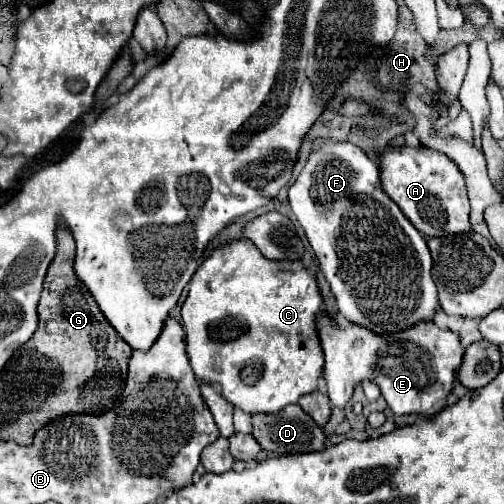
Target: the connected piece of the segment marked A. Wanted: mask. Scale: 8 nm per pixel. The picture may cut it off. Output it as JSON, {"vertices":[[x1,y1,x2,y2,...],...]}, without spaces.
{"vertices":[[400,148,382,152,380,182,386,194,404,210,404,216,424,234,424,238,442,238,470,234,468,196,462,172,442,152,426,148]]}

